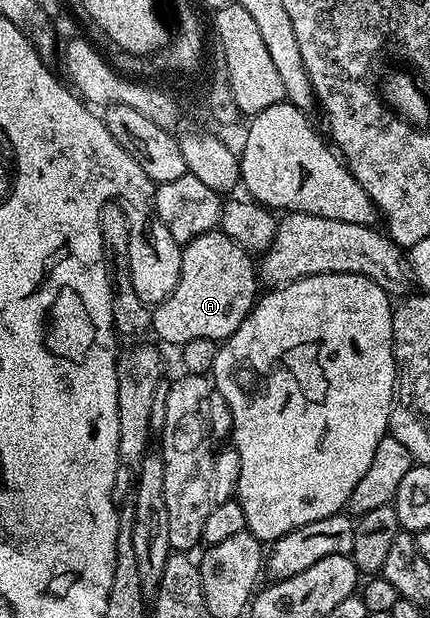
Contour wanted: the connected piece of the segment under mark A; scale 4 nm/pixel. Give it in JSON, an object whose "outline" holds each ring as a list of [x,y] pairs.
{"outline":[[[221,231],[197,235],[182,246],[180,278],[164,301],[154,306],[151,329],[167,345],[181,347],[189,339],[213,339],[222,342],[251,314],[257,292],[257,265],[248,253]]]}

